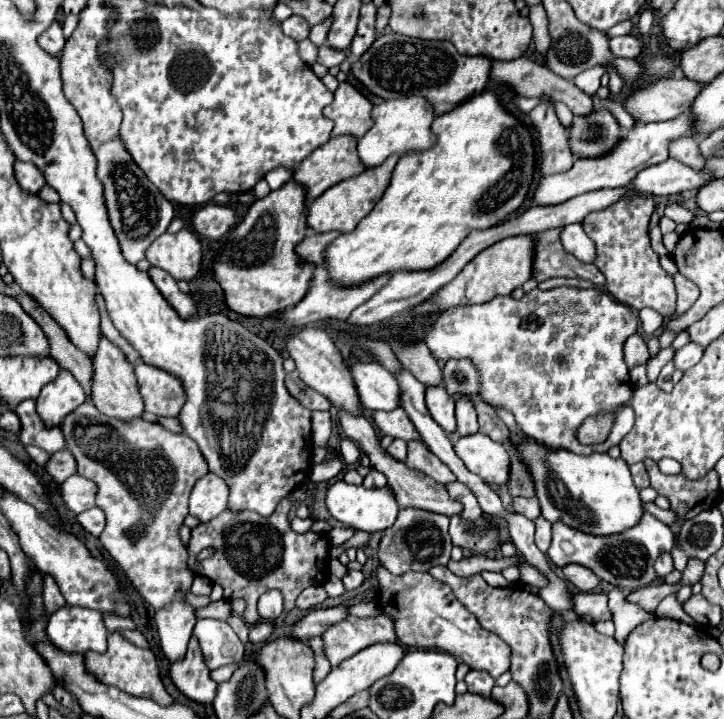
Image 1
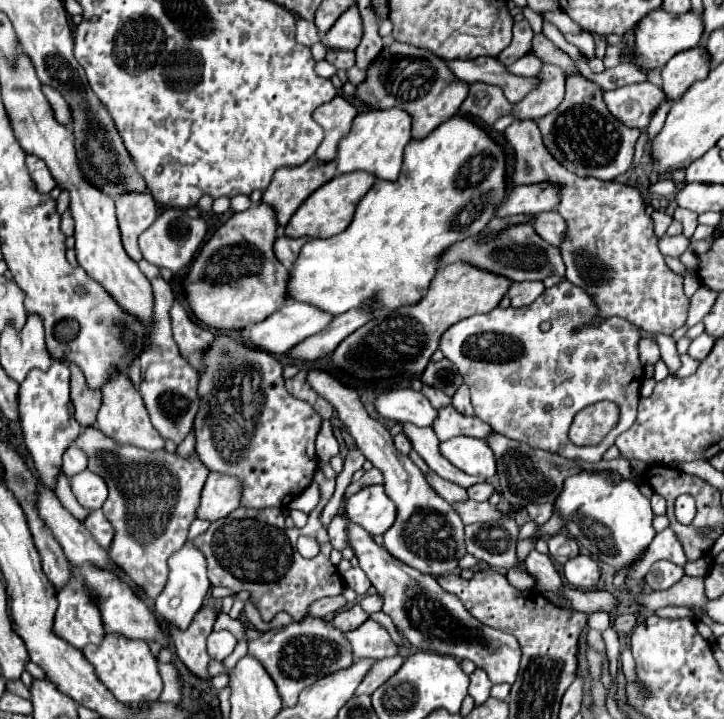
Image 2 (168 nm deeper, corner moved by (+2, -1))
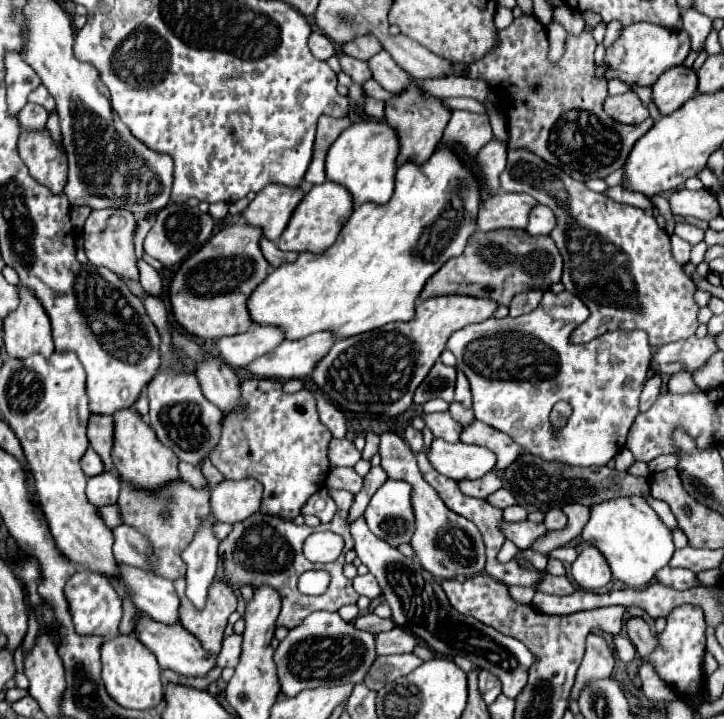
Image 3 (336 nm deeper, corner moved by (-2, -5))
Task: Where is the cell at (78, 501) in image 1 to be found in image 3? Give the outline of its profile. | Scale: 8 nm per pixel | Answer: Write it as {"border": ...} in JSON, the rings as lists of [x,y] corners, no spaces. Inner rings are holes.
{"border":[[[102,471],[100,475],[94,475],[88,479],[86,497],[92,505],[104,507],[118,501],[120,495],[120,477],[114,471]]]}

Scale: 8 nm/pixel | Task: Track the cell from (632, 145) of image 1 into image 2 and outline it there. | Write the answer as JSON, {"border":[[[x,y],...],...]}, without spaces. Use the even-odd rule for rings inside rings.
{"border":[[[534,183],[534,185],[516,185],[506,201],[498,207],[498,217],[510,215],[536,215],[544,211],[558,209],[558,185],[554,183]]]}

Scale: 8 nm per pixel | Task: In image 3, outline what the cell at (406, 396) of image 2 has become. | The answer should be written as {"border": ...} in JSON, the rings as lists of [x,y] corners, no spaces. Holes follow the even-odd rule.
{"border":[[[424,413],[426,425],[432,429],[434,437],[442,437],[450,443],[460,443],[462,425],[450,417],[450,413]]]}

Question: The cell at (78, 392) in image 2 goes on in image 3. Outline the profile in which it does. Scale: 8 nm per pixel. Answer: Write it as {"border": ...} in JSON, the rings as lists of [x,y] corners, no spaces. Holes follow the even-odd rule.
{"border":[[[92,415],[88,421],[88,439],[90,447],[98,451],[104,461],[106,471],[112,471],[112,445],[114,445],[114,417],[108,415]]]}

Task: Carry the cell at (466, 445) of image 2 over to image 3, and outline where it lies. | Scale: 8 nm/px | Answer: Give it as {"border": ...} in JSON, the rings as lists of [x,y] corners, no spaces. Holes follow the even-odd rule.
{"border":[[[436,437],[426,451],[432,467],[448,479],[480,479],[494,469],[496,457],[490,449],[466,443],[448,443]]]}

